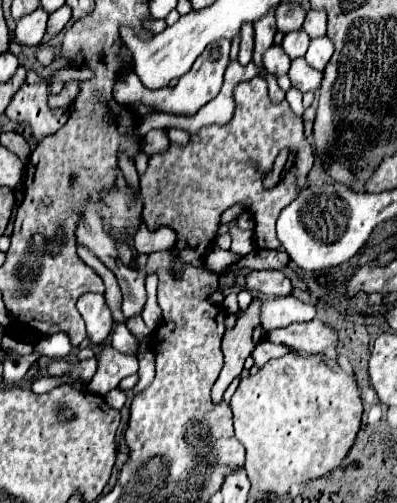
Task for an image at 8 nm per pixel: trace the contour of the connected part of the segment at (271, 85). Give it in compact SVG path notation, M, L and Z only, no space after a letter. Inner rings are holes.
M264 74L264 78L266 78L266 82L268 82L268 90L270 90L270 100L274 102L274 104L278 104L278 102L282 102L284 100L284 90L276 84L276 78L274 76L270 76L270 74Z

